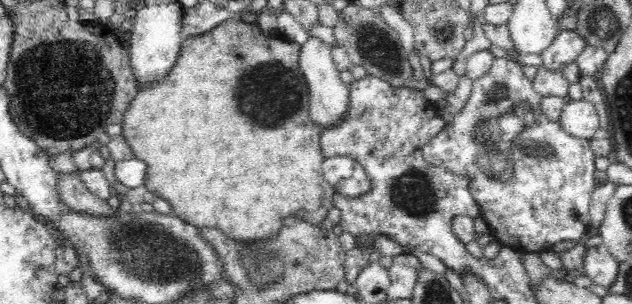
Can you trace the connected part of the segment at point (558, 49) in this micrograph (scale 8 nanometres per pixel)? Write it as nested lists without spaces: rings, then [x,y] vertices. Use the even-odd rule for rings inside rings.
[[[559,30],[552,44],[541,52],[542,67],[546,70],[560,70],[576,61],[587,44],[578,32]]]

